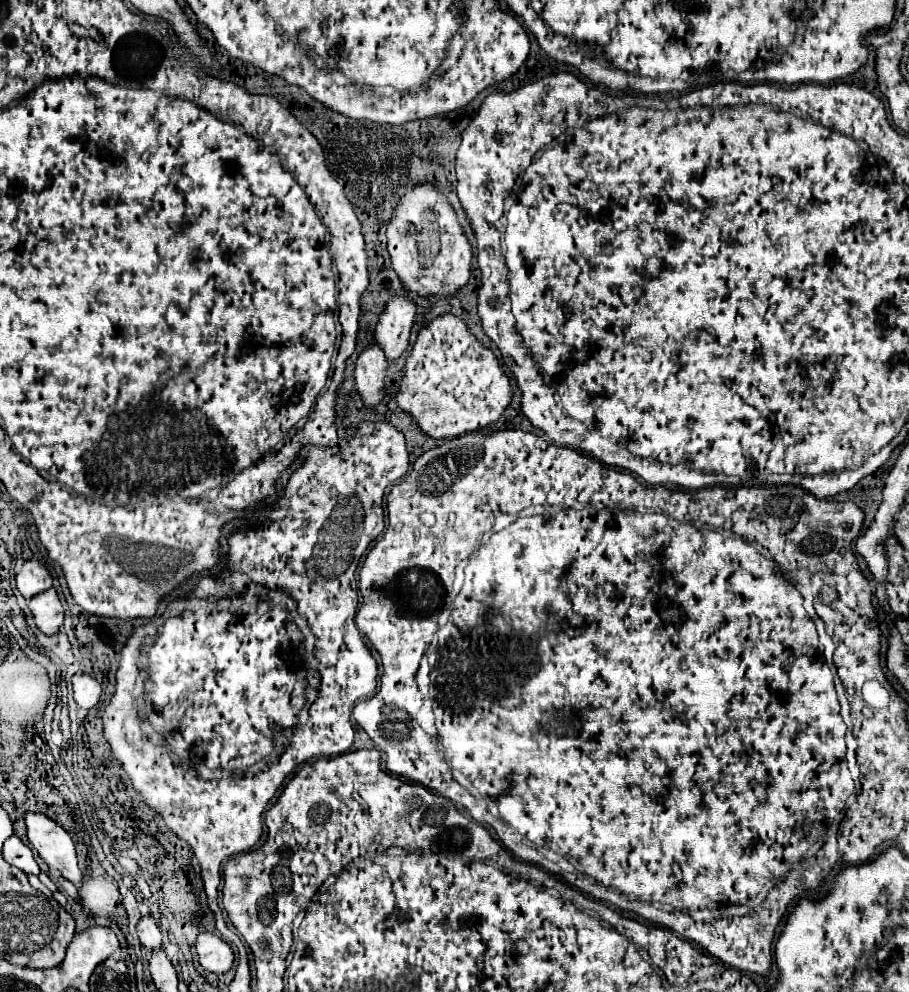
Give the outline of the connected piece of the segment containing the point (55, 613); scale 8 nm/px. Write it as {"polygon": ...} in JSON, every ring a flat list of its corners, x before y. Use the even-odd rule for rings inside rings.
{"polygon":[[48,589,36,597,30,599,30,611,34,615,36,627,46,633,54,635,60,631,62,621,64,621,64,609,60,605,60,599,54,589]]}

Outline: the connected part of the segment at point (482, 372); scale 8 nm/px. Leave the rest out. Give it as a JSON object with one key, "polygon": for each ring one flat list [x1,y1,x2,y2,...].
{"polygon":[[445,313,420,329,400,369,394,401,428,437,452,439,496,423,512,403,512,387,494,351,484,347,460,317]]}

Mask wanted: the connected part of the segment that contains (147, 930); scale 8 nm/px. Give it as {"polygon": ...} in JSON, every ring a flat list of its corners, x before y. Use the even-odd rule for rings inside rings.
{"polygon":[[144,915,144,917,140,919,136,931,138,931,138,937,140,937,142,947,144,947,148,953,152,953,152,951,156,951,158,947,162,947,160,929,156,927,156,923,154,923,154,919,152,919,150,915]]}

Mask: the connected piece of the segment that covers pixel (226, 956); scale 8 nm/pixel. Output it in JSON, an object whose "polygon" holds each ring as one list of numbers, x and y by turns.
{"polygon":[[200,933,196,939,200,965,210,973,226,973,232,967,234,953,226,941,214,933]]}

